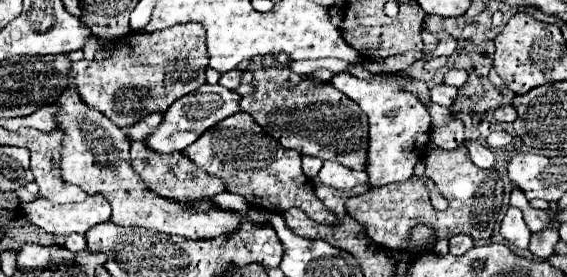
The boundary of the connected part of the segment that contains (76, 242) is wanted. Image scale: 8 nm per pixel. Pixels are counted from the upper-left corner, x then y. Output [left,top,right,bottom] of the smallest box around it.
[64,235,88,253]

